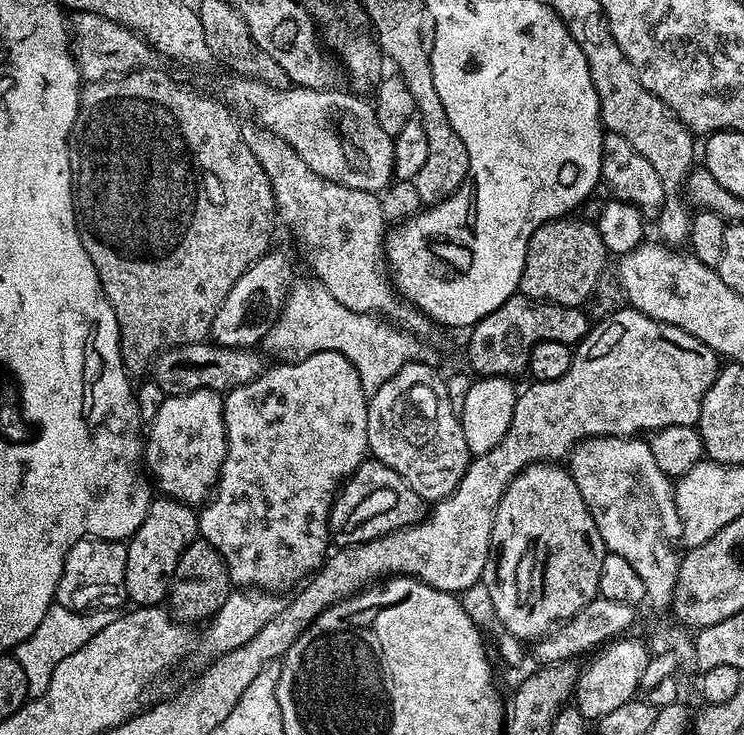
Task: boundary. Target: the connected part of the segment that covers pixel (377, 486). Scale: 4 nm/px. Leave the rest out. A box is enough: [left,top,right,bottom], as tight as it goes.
[328,458,426,545]

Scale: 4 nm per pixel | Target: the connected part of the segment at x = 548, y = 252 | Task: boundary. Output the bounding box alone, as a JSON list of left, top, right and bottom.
[519,218,610,308]

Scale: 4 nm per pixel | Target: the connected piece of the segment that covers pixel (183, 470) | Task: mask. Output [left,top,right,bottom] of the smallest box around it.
[142,390,228,506]

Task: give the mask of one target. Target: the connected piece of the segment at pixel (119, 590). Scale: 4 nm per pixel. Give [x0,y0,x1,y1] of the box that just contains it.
[55,536,128,612]

